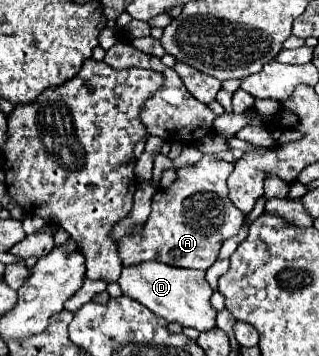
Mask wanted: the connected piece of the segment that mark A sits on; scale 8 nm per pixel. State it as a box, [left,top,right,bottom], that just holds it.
[119,154,245,270]

